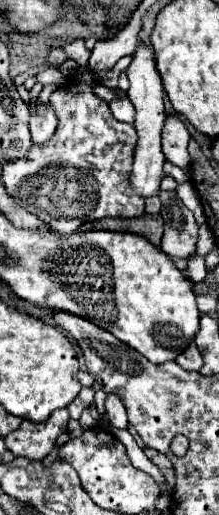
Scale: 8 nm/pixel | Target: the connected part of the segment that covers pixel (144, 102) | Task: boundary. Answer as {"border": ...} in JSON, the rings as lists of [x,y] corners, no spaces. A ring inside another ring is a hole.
{"border":[[[139,41],[137,49],[133,53],[133,61],[127,67],[127,75],[131,81],[127,97],[137,111],[135,129],[139,135],[139,143],[135,149],[135,163],[133,163],[133,171],[131,171],[131,187],[137,195],[147,199],[147,197],[153,197],[155,193],[159,193],[159,185],[161,185],[161,177],[163,177],[163,163],[165,163],[165,155],[161,151],[161,131],[163,131],[163,121],[165,121],[165,105],[163,105],[165,91],[163,91],[161,75],[157,71],[155,51],[153,51],[151,43]]]}

